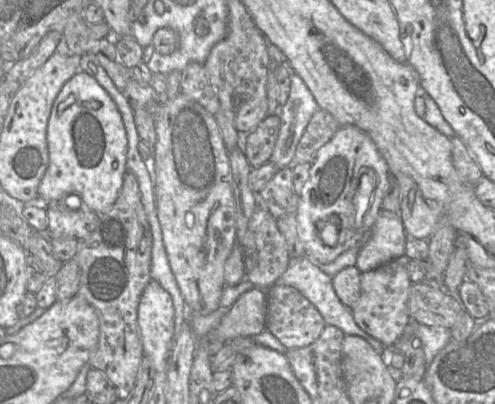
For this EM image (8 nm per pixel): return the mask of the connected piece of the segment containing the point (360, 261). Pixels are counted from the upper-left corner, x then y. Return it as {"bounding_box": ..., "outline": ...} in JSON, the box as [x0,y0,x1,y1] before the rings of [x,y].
{"bounding_box":[356,210,406,273],"outline":[[[382,210],[371,231],[370,239],[356,260],[356,267],[361,273],[405,255],[406,232],[399,213]]]}

